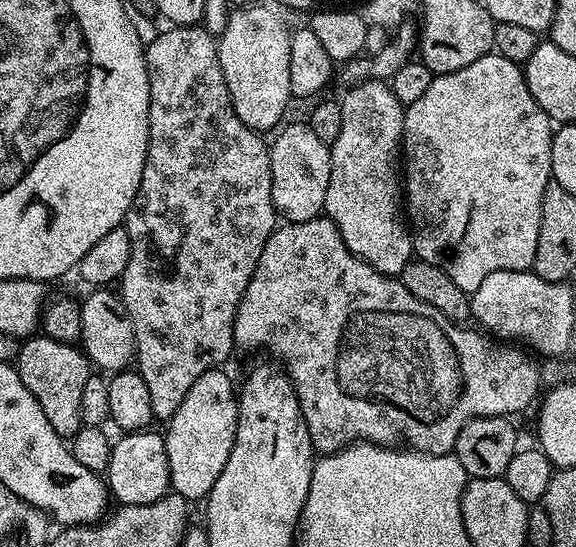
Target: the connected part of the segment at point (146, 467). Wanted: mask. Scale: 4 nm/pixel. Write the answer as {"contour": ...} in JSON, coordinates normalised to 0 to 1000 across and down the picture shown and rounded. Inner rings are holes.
{"contour":[[[243,788],[214,792],[208,806],[201,804],[193,817],[189,854],[182,867],[182,885],[194,910],[201,909],[207,923],[243,923],[273,920],[273,912],[290,907],[297,890],[293,839],[286,824],[283,792]]]}

